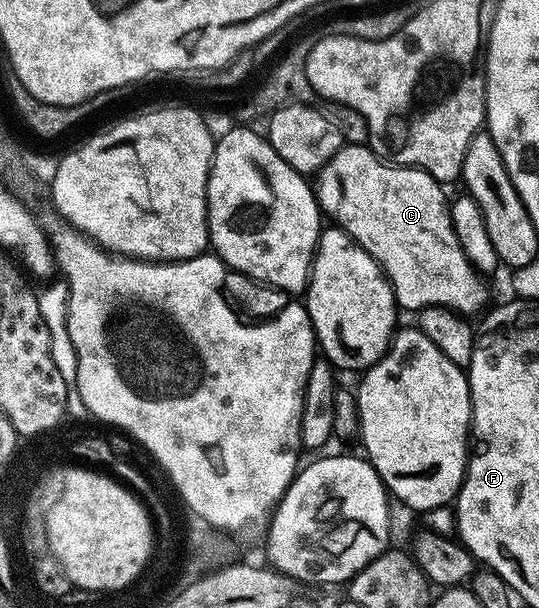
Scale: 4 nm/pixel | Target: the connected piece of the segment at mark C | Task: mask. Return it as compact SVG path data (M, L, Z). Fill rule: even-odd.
M364 142L341 146L334 158L320 169L318 179L320 181L315 181L314 191L321 209L327 215L329 212L336 219L333 221L378 261L384 275L392 283L392 292L401 309L448 308L452 312L469 314L483 313L489 307L488 284L484 281L487 279L477 271L470 258L466 258L458 242L458 234L454 234L450 200L444 197L440 189L443 188L441 181L421 168L381 160Z

